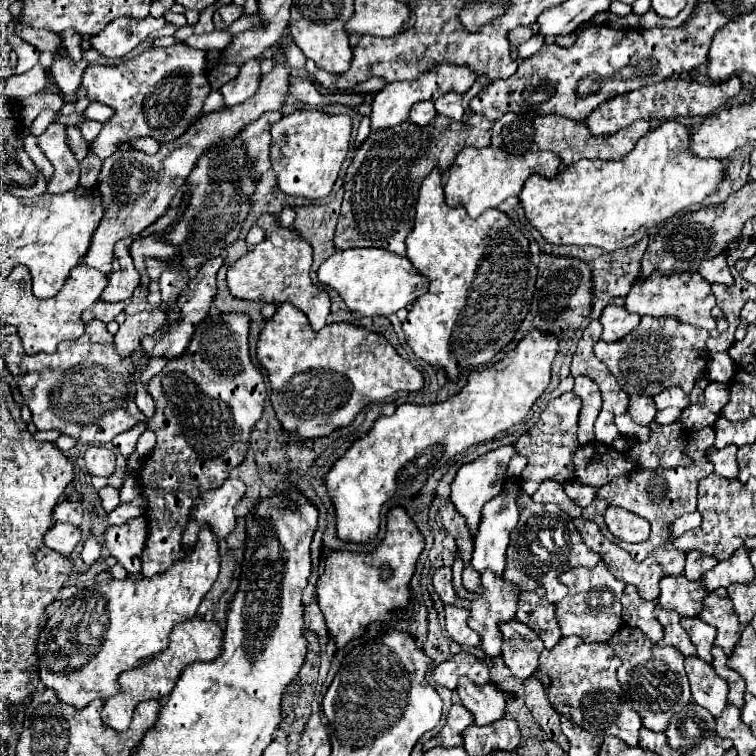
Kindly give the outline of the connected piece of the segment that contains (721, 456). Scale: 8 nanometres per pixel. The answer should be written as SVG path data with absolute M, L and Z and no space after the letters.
M727 445L723 449L709 449L709 461L715 465L715 473L723 475L727 479L735 479L737 477L737 447L735 445Z

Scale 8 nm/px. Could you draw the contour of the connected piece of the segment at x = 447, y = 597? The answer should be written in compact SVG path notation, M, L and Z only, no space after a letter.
M441 567L433 575L433 587L445 605L457 605L459 597L451 585L451 567Z

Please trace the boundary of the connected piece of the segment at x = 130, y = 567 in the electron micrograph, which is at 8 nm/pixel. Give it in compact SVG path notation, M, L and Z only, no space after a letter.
M133 519L123 525L111 525L105 533L105 545L111 555L127 569L129 575L141 575L141 553L147 539L147 527L143 519Z

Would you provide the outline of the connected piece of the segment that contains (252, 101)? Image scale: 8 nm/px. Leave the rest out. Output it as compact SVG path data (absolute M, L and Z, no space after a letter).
M275 55L273 59L277 61L277 67L271 73L263 75L257 93L241 105L207 113L205 117L195 121L179 139L161 143L161 149L155 155L147 155L141 151L115 151L115 155L103 161L103 169L97 179L97 191L101 195L105 215L91 237L89 251L83 257L85 265L109 275L115 243L125 237L139 235L143 229L147 229L161 215L167 213L175 193L183 187L183 179L191 173L191 167L195 167L195 159L199 159L199 155L203 155L207 147L211 147L219 139L235 137L251 121L259 119L261 113L277 111L279 107L283 107L289 83L289 67L283 55Z

